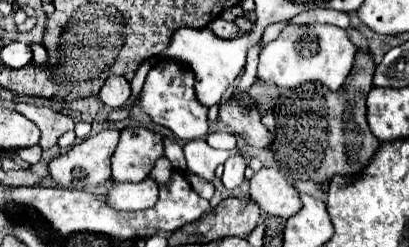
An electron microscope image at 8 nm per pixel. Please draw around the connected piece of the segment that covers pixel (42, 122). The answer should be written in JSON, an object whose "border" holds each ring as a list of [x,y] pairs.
{"border":[[[18,102],[16,108],[18,108],[20,114],[24,114],[28,120],[32,120],[32,122],[40,128],[40,132],[42,132],[42,136],[40,136],[40,146],[42,146],[44,150],[48,150],[50,146],[54,146],[56,140],[58,140],[64,132],[74,130],[72,118],[62,116],[62,114],[58,114],[58,112],[52,112],[52,110],[48,110],[48,108],[28,106],[28,104],[24,104],[24,102]]]}

